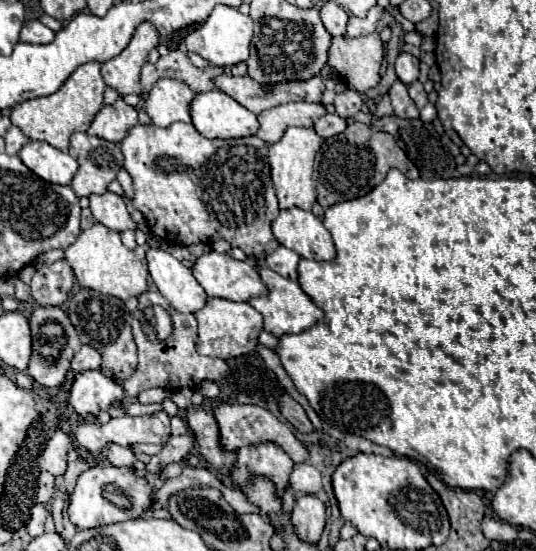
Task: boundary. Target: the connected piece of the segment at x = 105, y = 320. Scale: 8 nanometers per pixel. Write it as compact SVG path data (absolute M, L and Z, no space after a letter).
M82 288L80 292L76 292L70 298L68 316L70 316L72 326L78 328L80 342L88 344L88 346L92 346L94 350L100 352L100 356L102 356L102 368L100 368L102 374L106 374L106 376L110 376L118 382L124 382L134 374L136 364L138 364L138 352L136 352L132 328L130 328L132 314L120 298L104 296L100 292Z

